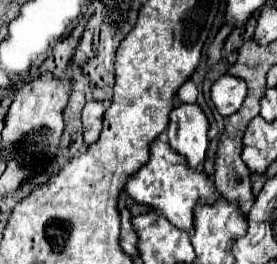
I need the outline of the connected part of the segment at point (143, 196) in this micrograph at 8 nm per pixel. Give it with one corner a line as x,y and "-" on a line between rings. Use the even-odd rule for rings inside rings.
158,138
150,144
150,160
126,180
124,192
134,202
150,206
156,212
164,214
174,226
186,232
192,230
192,218
194,218
196,204
210,204
218,196
214,182
210,182
210,178
204,172
196,172
188,168
184,158
176,154
174,150
170,150
170,146
166,142
160,142

